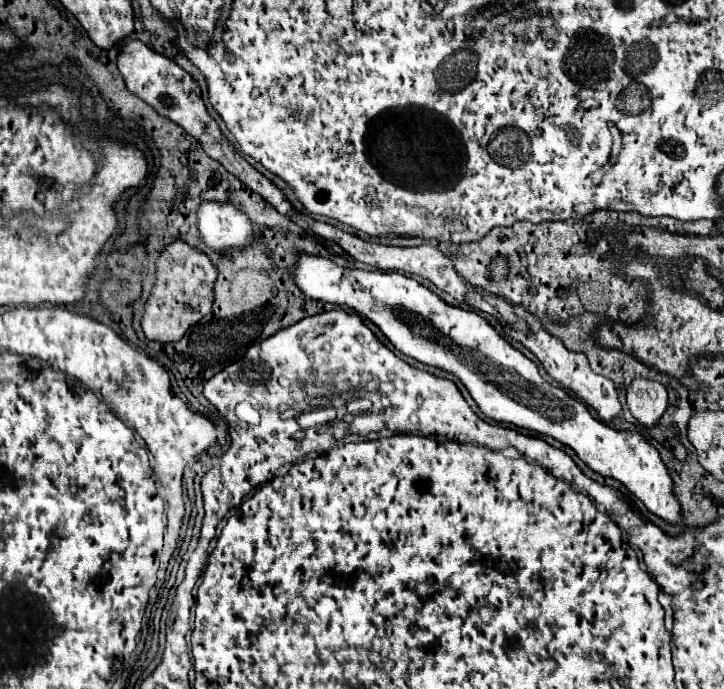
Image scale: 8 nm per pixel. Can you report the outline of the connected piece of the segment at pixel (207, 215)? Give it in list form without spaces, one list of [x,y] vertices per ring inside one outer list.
[[[201,203],[197,209],[197,229],[203,243],[213,251],[245,249],[255,243],[253,223],[231,203]]]

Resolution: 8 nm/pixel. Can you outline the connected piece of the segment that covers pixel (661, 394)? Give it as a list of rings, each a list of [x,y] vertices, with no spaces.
[[[635,379],[627,387],[627,407],[639,423],[651,427],[667,409],[667,389],[659,381]]]

